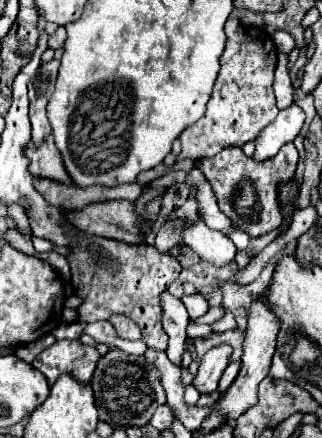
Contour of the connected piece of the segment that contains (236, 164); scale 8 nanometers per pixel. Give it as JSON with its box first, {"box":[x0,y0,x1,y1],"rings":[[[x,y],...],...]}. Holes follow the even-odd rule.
{"box":[198,143,298,237],"rings":[[[288,143],[280,149],[280,153],[268,161],[252,161],[250,157],[244,155],[244,151],[240,147],[226,147],[222,149],[216,157],[212,159],[204,159],[198,161],[198,167],[202,169],[202,173],[206,175],[206,179],[212,185],[220,211],[226,213],[236,227],[244,229],[250,233],[250,237],[260,237],[268,231],[272,231],[274,227],[278,229],[282,223],[282,213],[280,213],[280,199],[278,199],[278,187],[288,183],[294,173],[296,173],[296,163],[298,163],[298,151],[294,147],[294,143]],[[248,181],[252,183],[252,187],[256,189],[256,203],[250,209],[238,209],[236,207],[236,199],[242,193],[242,183]]]}

